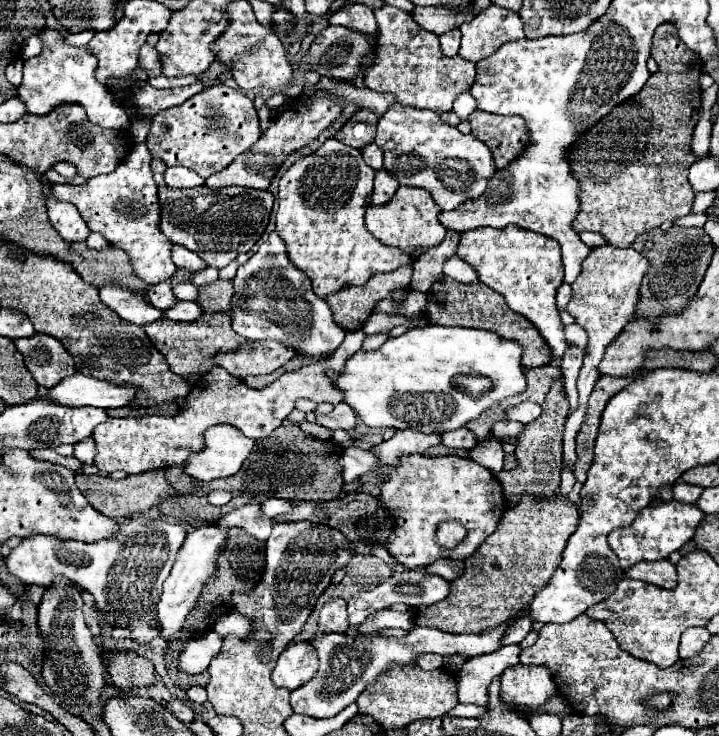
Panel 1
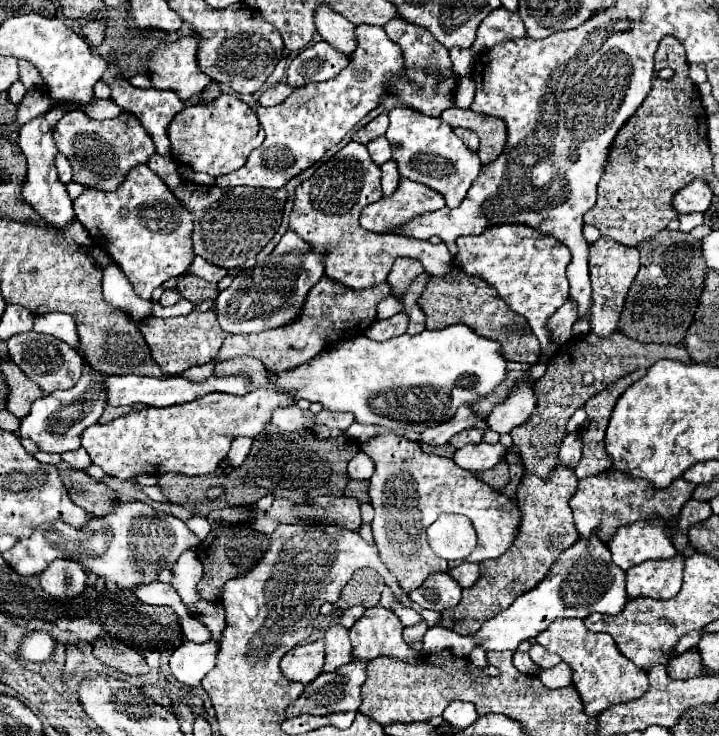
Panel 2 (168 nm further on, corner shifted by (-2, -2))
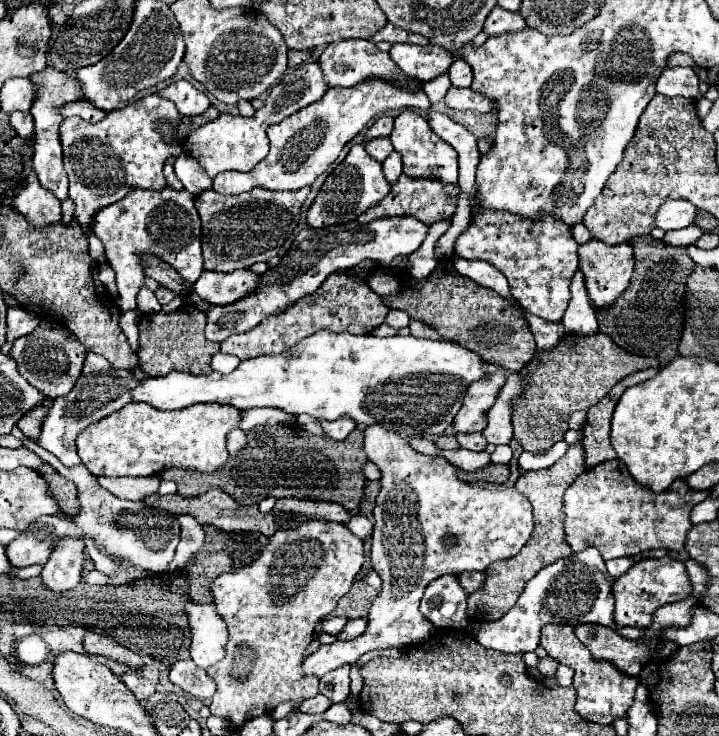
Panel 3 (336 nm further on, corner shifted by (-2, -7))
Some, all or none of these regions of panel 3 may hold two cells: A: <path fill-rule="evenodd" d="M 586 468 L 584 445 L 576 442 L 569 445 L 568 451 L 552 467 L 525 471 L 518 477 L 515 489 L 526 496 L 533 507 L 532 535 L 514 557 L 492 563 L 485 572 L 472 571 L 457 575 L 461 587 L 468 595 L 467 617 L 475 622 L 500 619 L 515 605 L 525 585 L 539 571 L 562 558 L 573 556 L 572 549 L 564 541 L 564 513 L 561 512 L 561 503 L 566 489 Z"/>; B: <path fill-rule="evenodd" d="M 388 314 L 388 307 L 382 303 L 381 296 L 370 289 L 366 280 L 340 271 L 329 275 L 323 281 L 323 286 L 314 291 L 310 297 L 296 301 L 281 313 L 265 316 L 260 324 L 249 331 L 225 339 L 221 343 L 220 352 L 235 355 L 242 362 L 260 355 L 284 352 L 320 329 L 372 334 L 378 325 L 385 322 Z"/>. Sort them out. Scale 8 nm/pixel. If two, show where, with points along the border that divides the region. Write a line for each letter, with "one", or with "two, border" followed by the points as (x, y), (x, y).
A: two, border (485, 572), (483, 584), (468, 596)
B: one

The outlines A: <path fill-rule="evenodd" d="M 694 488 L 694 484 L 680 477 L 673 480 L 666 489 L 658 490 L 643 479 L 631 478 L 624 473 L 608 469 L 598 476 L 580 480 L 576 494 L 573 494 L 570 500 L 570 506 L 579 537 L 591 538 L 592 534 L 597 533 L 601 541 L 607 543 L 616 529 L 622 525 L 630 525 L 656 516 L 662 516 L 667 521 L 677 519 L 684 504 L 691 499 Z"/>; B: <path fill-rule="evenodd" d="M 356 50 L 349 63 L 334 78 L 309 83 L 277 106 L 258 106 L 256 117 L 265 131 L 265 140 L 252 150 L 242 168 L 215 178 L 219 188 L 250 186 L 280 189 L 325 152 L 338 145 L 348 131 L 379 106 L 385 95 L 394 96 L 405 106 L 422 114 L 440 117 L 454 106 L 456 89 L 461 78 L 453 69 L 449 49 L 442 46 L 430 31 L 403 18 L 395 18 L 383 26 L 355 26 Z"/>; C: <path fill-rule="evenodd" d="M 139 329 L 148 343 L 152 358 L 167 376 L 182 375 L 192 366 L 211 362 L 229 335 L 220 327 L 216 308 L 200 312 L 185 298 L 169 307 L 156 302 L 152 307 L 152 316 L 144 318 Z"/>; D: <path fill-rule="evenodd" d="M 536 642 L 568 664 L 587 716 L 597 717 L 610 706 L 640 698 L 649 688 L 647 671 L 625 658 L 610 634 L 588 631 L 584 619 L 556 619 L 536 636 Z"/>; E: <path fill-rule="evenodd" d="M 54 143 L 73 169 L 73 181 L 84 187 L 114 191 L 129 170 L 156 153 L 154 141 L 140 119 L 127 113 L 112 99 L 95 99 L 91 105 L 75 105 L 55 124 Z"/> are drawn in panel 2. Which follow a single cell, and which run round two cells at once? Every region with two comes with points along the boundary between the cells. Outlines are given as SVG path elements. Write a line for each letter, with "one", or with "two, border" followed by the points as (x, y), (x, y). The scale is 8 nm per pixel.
A: one
B: two, border (383, 27), (385, 33), (401, 50), (403, 58), (401, 68), (384, 84), (387, 94)
C: two, border (194, 308), (190, 313), (174, 317), (152, 316)
D: one
E: two, border (74, 108), (82, 109), (96, 119), (112, 118), (125, 112)

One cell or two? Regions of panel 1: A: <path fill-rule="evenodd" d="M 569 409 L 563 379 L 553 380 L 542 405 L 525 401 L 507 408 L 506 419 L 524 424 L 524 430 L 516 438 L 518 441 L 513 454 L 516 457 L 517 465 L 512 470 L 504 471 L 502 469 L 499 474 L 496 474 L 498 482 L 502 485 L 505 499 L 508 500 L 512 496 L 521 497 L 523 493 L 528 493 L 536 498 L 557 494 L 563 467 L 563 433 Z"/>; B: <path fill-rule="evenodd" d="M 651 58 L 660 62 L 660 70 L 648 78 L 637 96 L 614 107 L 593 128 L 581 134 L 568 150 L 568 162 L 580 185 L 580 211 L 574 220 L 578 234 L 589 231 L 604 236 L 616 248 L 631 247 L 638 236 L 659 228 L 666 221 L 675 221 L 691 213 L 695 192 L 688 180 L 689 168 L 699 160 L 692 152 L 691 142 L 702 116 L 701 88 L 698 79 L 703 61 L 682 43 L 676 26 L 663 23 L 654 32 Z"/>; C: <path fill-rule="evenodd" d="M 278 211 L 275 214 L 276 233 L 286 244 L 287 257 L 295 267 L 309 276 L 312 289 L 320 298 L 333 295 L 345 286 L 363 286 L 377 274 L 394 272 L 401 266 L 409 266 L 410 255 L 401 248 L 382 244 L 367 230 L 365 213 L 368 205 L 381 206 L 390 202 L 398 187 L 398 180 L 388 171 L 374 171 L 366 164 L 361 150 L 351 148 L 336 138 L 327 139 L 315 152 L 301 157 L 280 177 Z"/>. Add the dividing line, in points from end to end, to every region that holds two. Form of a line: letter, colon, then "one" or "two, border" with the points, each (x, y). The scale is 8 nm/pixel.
A: two, border (541, 405), (541, 412), (524, 425)
B: one
C: two, border (376, 171), (372, 182), (371, 202)

